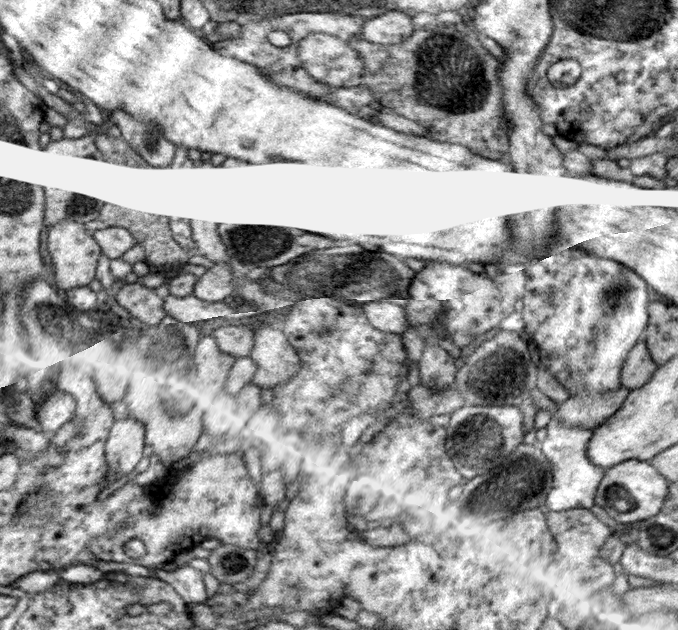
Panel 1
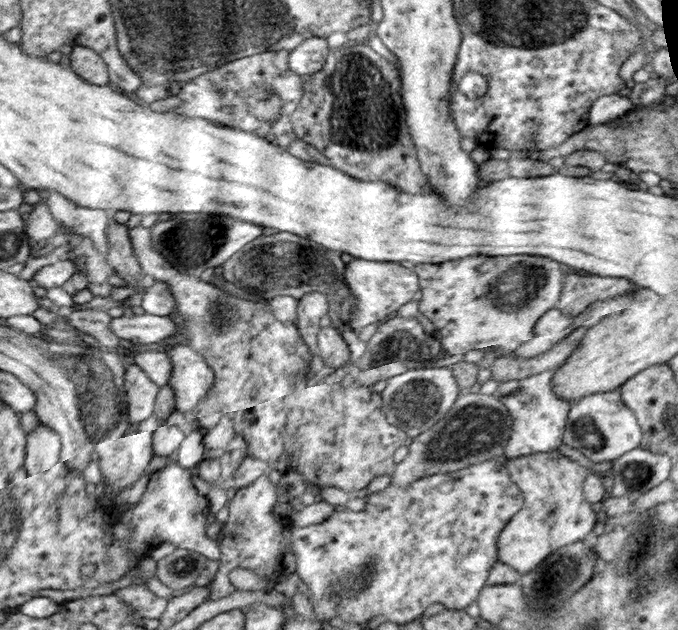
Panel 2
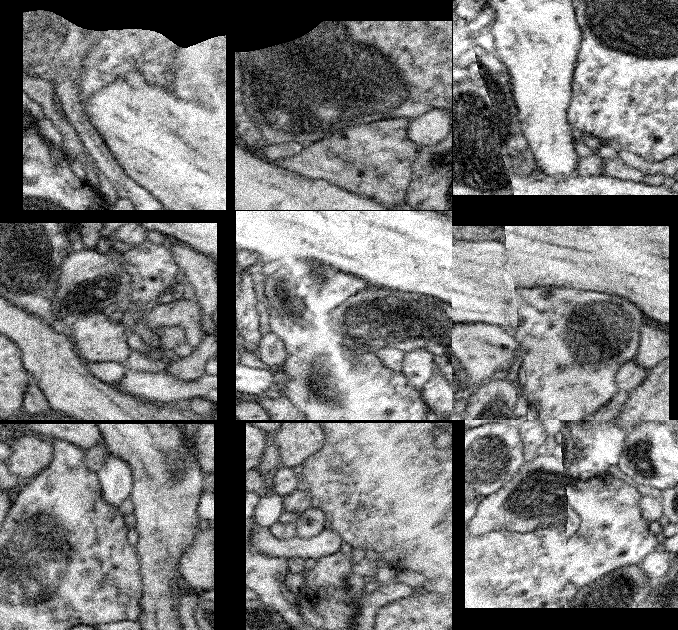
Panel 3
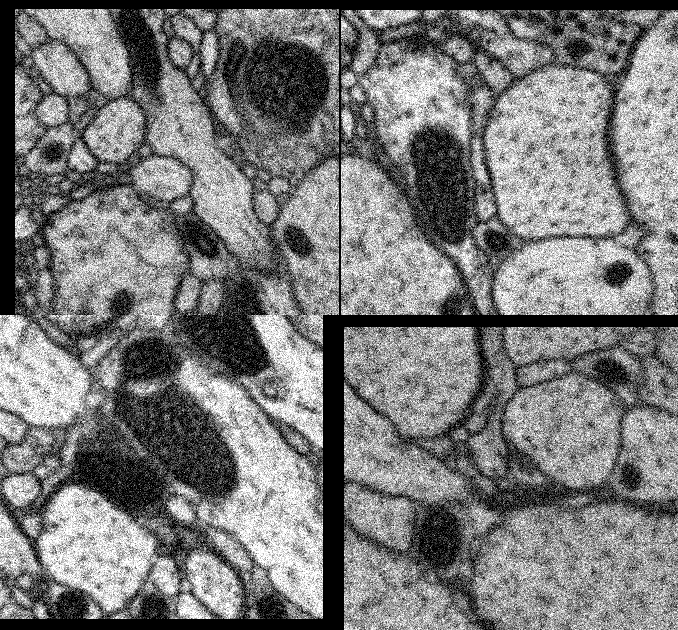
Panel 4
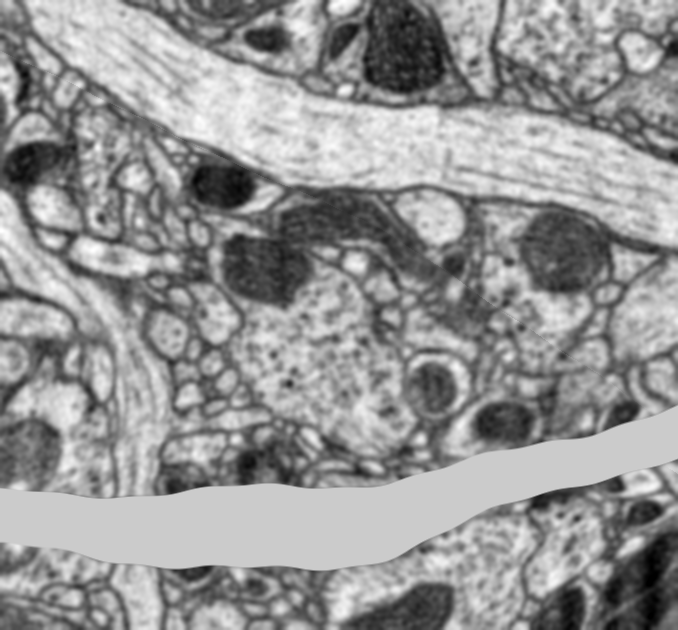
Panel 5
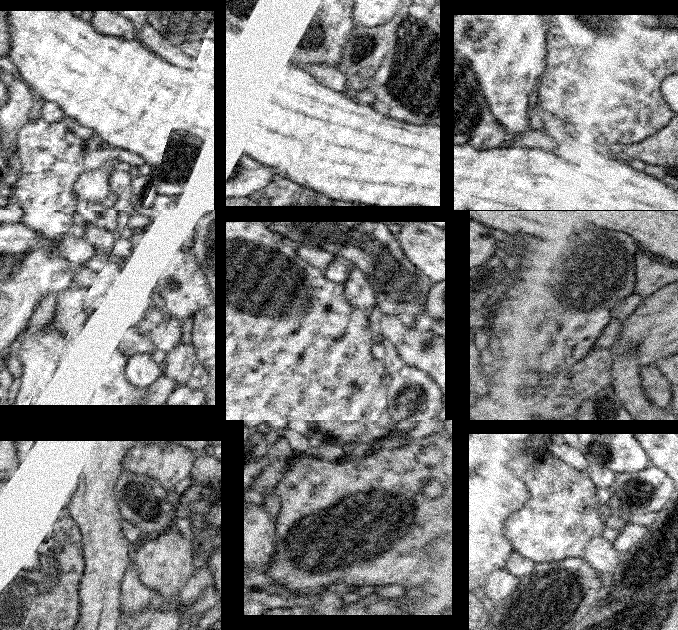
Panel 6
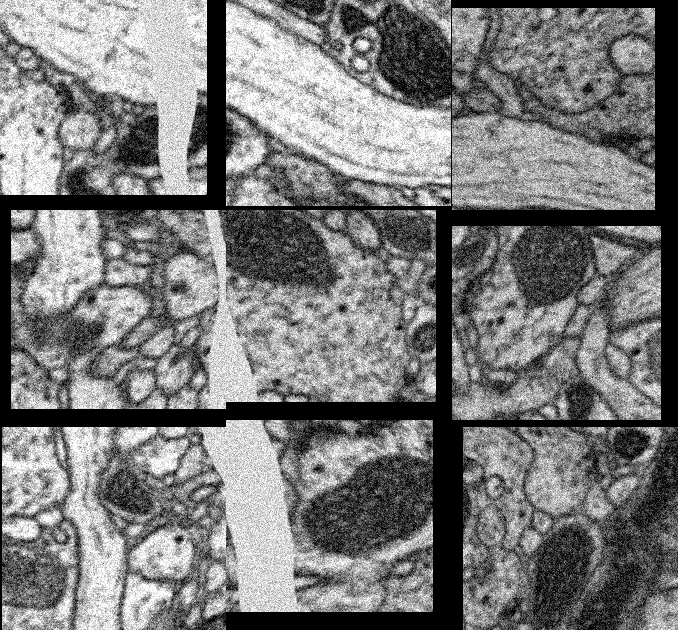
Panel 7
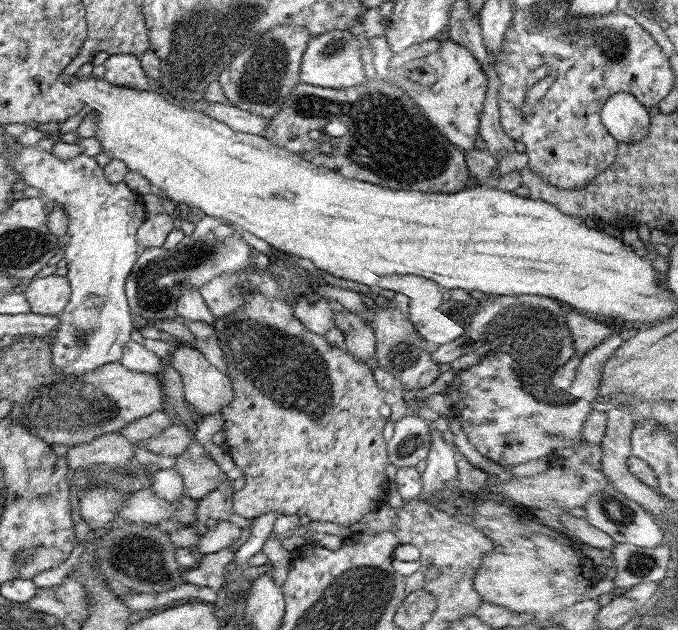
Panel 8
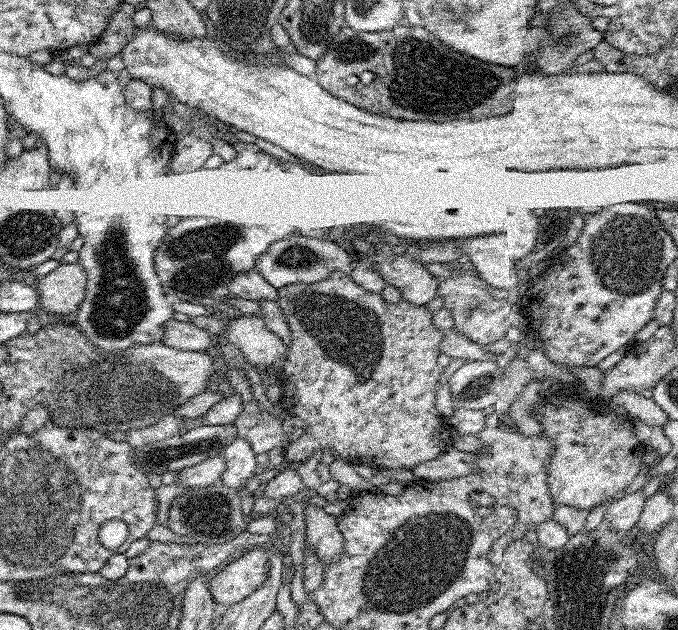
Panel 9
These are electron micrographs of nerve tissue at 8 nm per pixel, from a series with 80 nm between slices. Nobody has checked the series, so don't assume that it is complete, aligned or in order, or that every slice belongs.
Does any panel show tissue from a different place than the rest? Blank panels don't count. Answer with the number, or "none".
4

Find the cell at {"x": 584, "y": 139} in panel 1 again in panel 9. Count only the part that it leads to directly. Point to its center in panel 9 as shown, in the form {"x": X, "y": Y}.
{"x": 657, "y": 4}

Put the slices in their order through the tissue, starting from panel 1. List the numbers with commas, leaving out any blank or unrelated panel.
1, 2, 3, 5, 6, 7, 8, 9

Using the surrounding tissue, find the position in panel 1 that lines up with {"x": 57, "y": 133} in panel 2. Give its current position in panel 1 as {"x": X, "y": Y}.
{"x": 134, "y": 64}

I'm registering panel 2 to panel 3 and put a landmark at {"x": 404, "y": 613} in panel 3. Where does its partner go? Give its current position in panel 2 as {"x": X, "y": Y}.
{"x": 329, "y": 531}

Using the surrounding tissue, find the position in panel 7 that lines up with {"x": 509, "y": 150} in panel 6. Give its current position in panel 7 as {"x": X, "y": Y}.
{"x": 466, "y": 118}

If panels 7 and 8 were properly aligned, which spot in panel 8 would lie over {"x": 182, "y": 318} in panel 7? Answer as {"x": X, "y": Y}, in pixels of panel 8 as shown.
{"x": 201, "y": 419}

